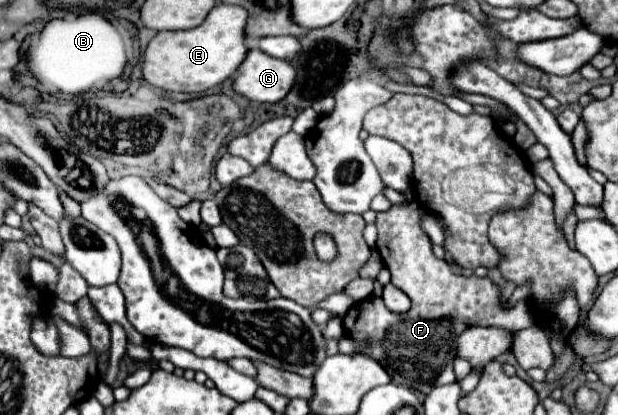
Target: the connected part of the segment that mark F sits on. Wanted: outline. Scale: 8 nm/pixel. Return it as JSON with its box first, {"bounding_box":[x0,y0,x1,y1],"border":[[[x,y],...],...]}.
{"bounding_box":[344,202,536,394],"border":[[[406,202],[406,204],[394,204],[386,212],[378,212],[376,228],[378,228],[378,242],[376,248],[380,252],[381,259],[391,274],[391,282],[400,284],[400,290],[408,294],[412,300],[412,308],[404,314],[390,312],[384,306],[383,300],[372,294],[370,298],[356,302],[346,314],[344,314],[344,334],[362,344],[360,354],[374,356],[374,360],[390,374],[394,384],[402,384],[414,390],[420,390],[428,394],[432,388],[448,384],[456,380],[454,376],[454,358],[456,358],[456,336],[464,332],[464,328],[470,326],[502,326],[510,328],[514,332],[522,328],[530,328],[536,324],[536,314],[532,310],[532,304],[528,298],[516,302],[512,308],[506,308],[500,300],[500,288],[490,278],[478,278],[478,276],[458,276],[450,270],[450,266],[444,260],[438,260],[432,252],[432,240],[422,230],[422,206],[420,202]]]}

